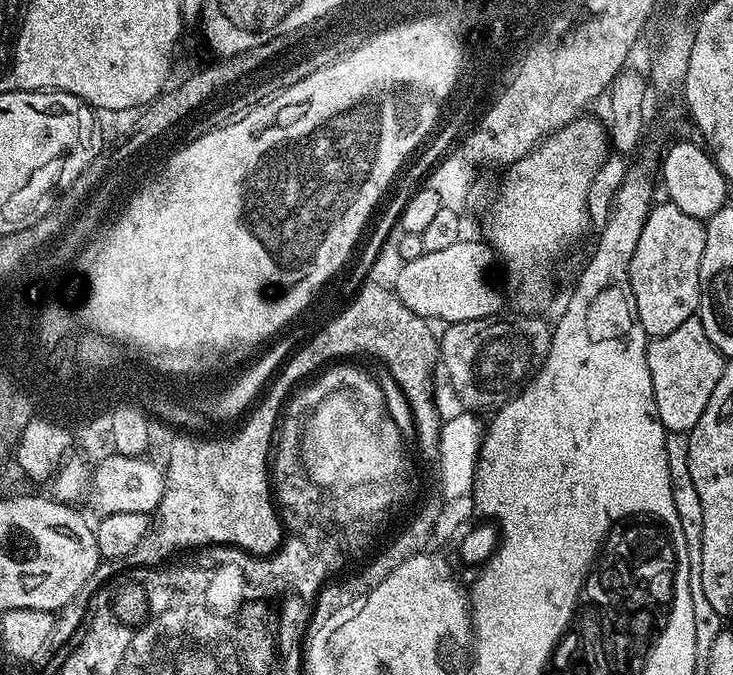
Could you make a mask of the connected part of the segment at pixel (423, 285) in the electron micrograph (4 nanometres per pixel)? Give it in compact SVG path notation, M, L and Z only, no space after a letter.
M461 238L447 250L424 252L422 258L405 260L394 289L396 297L414 314L444 320L445 325L495 317L504 300L488 277L492 260L494 253L487 243L468 238Z

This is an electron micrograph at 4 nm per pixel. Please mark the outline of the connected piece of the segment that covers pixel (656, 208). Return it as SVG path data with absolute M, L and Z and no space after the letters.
M670 202L663 203L653 203L648 211L646 226L642 226L638 246L634 246L634 258L630 258L634 306L638 306L638 322L642 322L642 330L650 338L670 334L670 330L678 330L682 322L697 315L698 270L702 266L702 250L706 250L705 221L682 214L682 210Z

